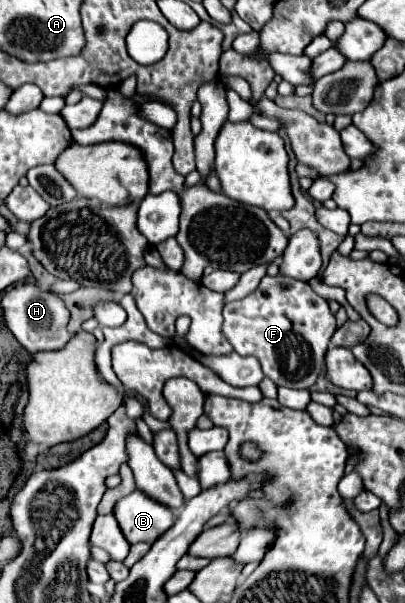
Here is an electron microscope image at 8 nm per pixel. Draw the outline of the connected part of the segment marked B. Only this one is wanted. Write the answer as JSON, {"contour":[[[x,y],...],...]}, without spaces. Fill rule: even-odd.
{"contour":[[[139,489],[117,501],[113,515],[117,517],[119,527],[131,545],[153,545],[173,525],[173,513]]]}

